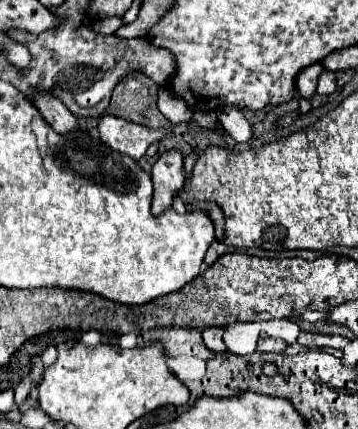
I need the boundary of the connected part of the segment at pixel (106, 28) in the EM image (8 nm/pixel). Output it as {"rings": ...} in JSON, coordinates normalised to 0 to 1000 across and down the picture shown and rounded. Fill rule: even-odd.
{"rings":[[[293,40],[293,44],[265,49],[254,68],[260,68],[265,77],[282,77],[282,82],[310,82],[310,77],[321,77],[332,63],[338,63],[338,44],[332,44],[332,40]]]}

